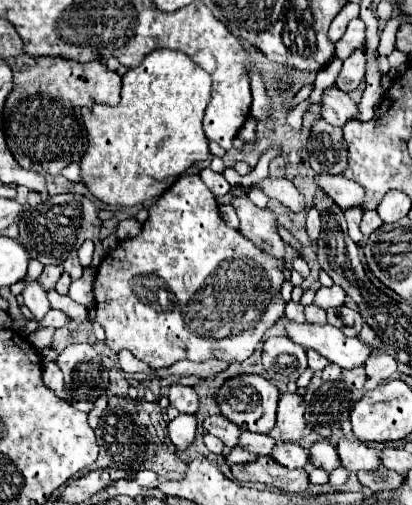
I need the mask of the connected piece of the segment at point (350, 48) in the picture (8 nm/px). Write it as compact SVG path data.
M360 18L352 20L346 28L346 34L336 42L336 56L340 60L346 60L352 52L356 50L366 50L366 32L364 32L364 22Z

